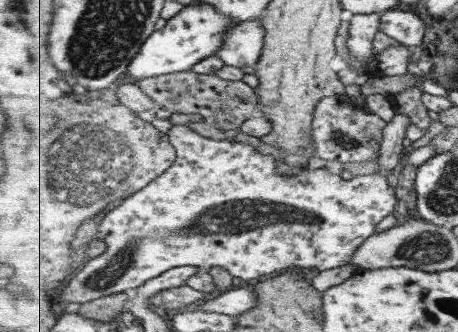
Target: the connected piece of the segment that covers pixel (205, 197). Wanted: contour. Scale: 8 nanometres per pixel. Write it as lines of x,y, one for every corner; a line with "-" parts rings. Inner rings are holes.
173,126
168,132
171,141
177,147
178,159
174,165
166,171
161,178
150,183
146,189
136,195
132,195
126,199
126,203
122,203
122,207
116,207
114,211
110,211
100,222
100,233
107,243
107,250
100,257
90,260
86,267
78,270
66,286
60,292
56,299
59,310
75,309
80,307
83,303
93,302
95,299
102,299
109,295
122,293
128,289
136,289
142,287
144,283
148,283
154,277
160,277
164,273
174,269
174,267
194,266
201,271
207,271
213,267
224,267
230,270
234,277
238,280
245,280
249,282
250,279
262,279
262,277
274,277
276,274
282,273
284,270
293,267
309,267
317,268
321,271
326,269
336,269
336,267
344,267
348,263
353,263
354,256
370,236
377,233
377,227
385,222
390,215
396,211
398,205
398,193
396,188
388,183
388,177
382,173
374,172
371,175
358,176
350,181
344,179
341,175
333,175
329,169
306,169
302,173
294,173
294,176
286,176
284,171
277,167
277,157
274,155
264,155
258,152
256,147
244,144
242,142
234,142
234,140
214,140
208,137
203,137
194,131
189,126

